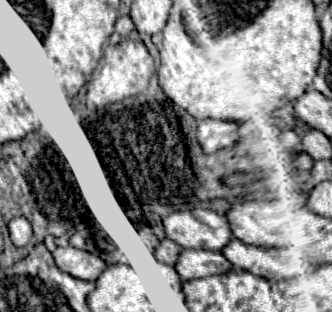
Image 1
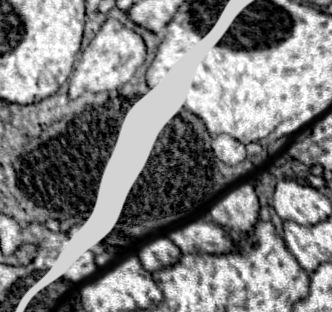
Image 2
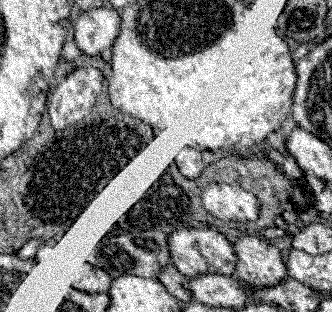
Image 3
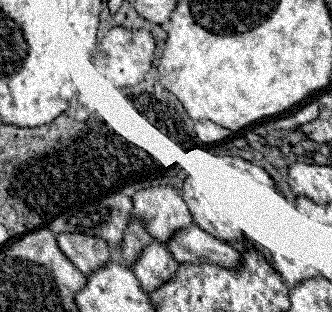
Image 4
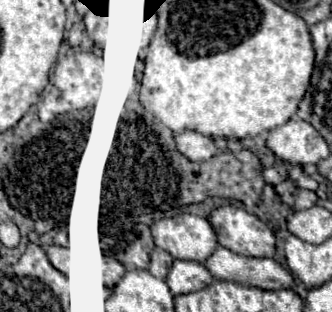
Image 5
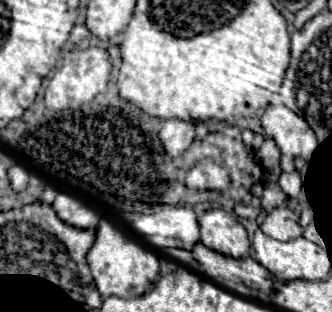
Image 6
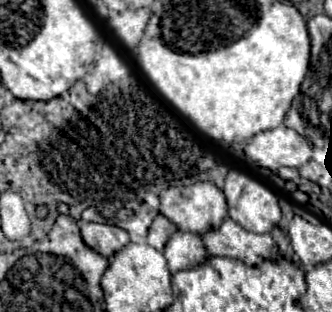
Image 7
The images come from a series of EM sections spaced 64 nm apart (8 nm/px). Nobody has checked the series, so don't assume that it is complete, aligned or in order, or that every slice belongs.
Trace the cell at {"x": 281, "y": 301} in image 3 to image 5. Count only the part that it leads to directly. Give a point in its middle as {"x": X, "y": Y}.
{"x": 260, "y": 274}

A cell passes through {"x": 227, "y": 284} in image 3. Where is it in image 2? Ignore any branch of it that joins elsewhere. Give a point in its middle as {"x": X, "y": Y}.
{"x": 157, "y": 250}

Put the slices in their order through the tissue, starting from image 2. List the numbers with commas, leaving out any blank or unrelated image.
2, 4, 7, 5, 1, 6, 3

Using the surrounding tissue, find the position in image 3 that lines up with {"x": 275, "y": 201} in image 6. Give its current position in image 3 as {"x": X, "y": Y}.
{"x": 308, "y": 218}

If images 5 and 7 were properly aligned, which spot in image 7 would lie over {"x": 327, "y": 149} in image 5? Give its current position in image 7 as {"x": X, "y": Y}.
{"x": 313, "y": 154}

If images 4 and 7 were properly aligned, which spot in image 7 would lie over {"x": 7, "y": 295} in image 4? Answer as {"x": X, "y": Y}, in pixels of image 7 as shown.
{"x": 27, "y": 292}

